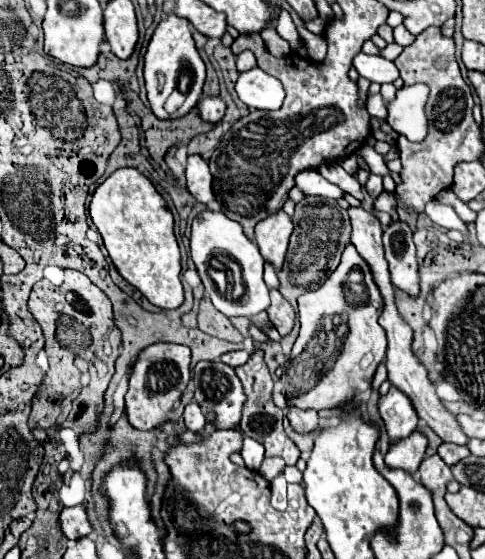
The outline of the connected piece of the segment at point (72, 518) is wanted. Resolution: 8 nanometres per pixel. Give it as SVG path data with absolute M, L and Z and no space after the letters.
M84 505L62 509L62 513L60 513L60 531L70 541L76 541L76 539L86 537L86 535L92 533L92 527L88 523Z

